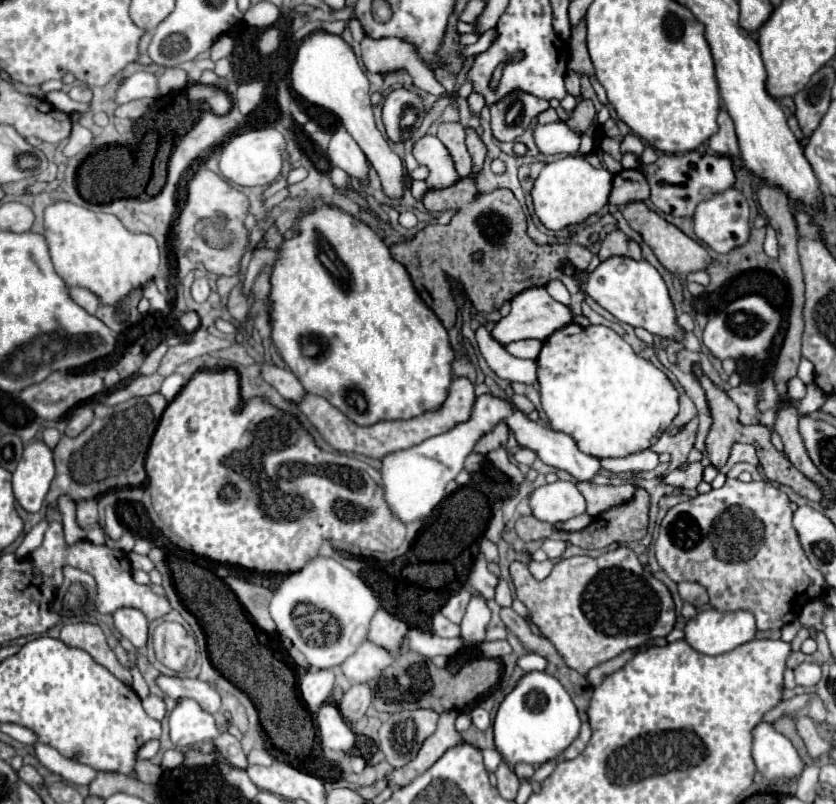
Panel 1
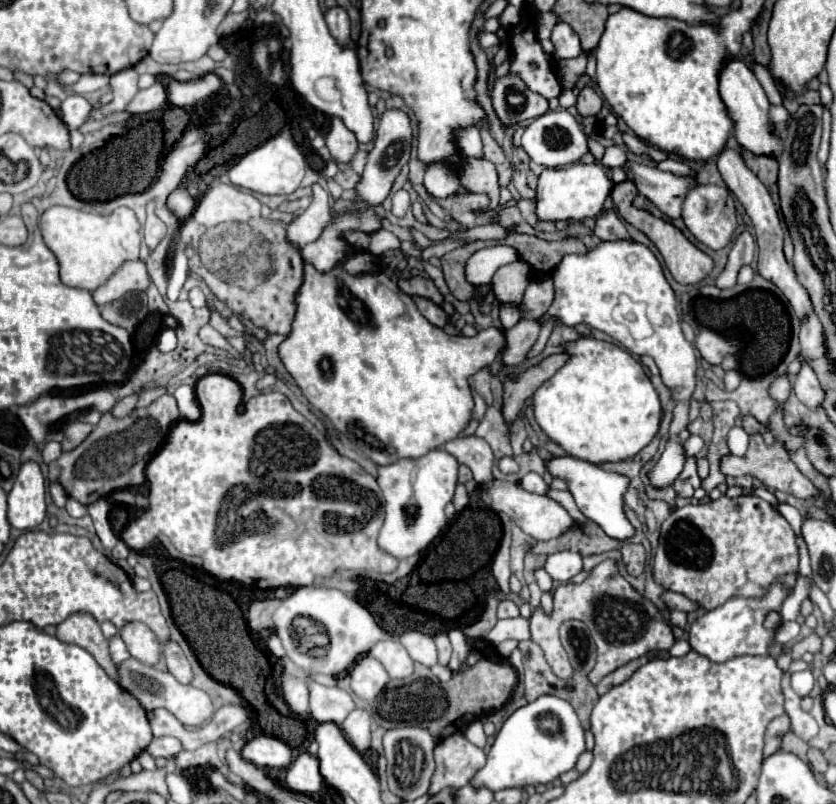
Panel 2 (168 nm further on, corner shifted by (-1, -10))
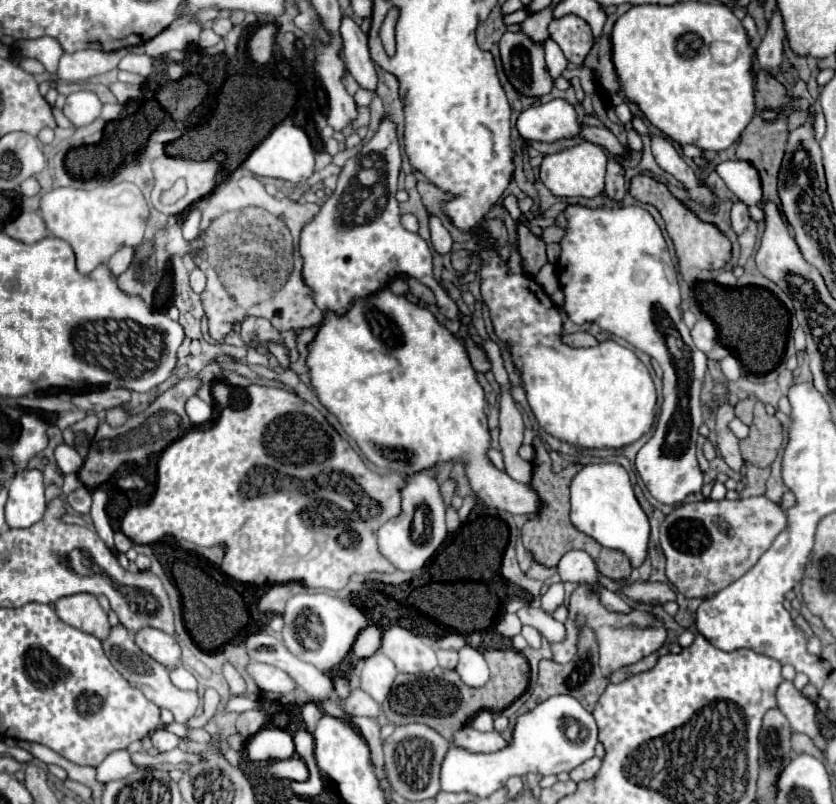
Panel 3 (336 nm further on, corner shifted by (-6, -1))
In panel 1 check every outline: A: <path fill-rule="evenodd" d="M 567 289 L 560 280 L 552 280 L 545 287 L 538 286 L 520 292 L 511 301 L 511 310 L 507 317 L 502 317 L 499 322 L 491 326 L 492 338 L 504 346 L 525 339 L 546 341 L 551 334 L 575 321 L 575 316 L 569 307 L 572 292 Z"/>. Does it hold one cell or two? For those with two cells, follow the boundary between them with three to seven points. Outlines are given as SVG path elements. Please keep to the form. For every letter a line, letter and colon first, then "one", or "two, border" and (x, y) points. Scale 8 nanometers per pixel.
A: two, border (545, 287), (555, 299), (568, 306)

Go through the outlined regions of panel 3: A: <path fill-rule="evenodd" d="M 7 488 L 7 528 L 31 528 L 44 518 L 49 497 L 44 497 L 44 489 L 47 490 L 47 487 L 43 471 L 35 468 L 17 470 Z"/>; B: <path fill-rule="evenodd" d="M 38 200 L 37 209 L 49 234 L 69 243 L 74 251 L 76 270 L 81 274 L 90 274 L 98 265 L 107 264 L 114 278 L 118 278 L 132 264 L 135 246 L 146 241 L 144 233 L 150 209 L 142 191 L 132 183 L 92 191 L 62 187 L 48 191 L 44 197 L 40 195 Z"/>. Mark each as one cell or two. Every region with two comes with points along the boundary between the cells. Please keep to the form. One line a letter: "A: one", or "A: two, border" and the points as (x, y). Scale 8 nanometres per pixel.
A: one
B: two, border (134, 246), (122, 245), (108, 259), (107, 263)

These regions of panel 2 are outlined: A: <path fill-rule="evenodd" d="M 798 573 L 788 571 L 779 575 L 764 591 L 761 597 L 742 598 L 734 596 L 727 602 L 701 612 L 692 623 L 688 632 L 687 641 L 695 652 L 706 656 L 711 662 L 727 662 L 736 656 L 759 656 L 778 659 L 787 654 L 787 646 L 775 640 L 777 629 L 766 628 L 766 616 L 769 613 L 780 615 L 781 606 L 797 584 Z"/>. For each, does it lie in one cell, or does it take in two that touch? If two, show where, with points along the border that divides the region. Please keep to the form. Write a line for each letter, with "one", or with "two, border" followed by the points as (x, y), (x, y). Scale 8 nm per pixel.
A: one

